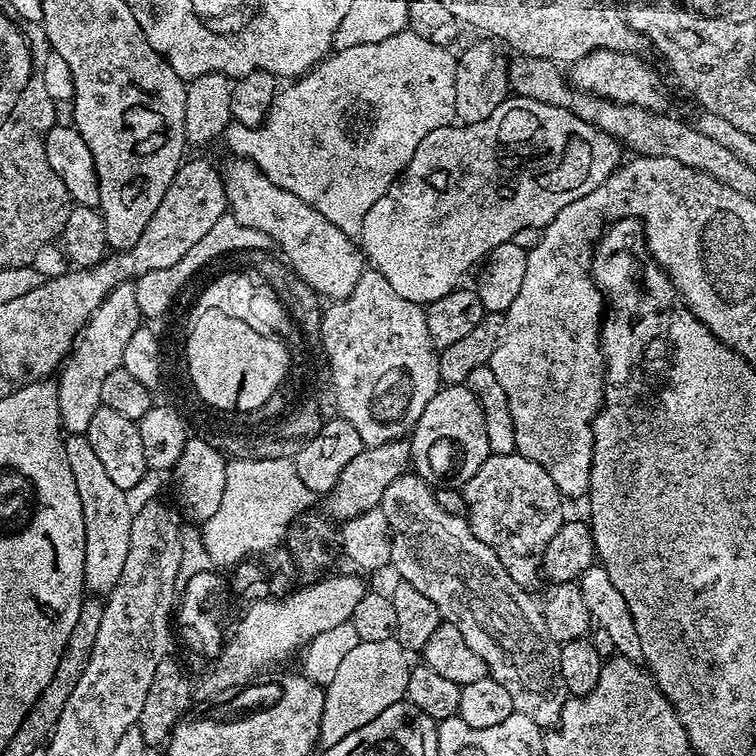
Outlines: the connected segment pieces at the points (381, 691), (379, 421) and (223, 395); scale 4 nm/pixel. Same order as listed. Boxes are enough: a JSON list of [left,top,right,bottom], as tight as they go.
[[318,637,411,747],[320,271,442,448],[185,312,290,412]]

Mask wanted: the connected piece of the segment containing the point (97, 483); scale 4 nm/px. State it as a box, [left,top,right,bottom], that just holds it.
[64,435,134,594]

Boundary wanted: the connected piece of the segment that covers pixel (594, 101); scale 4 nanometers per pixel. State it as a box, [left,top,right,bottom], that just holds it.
[507,56,754,191]

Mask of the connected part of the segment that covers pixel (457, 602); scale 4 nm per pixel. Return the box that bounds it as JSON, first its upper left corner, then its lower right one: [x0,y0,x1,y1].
[378,474,562,730]

